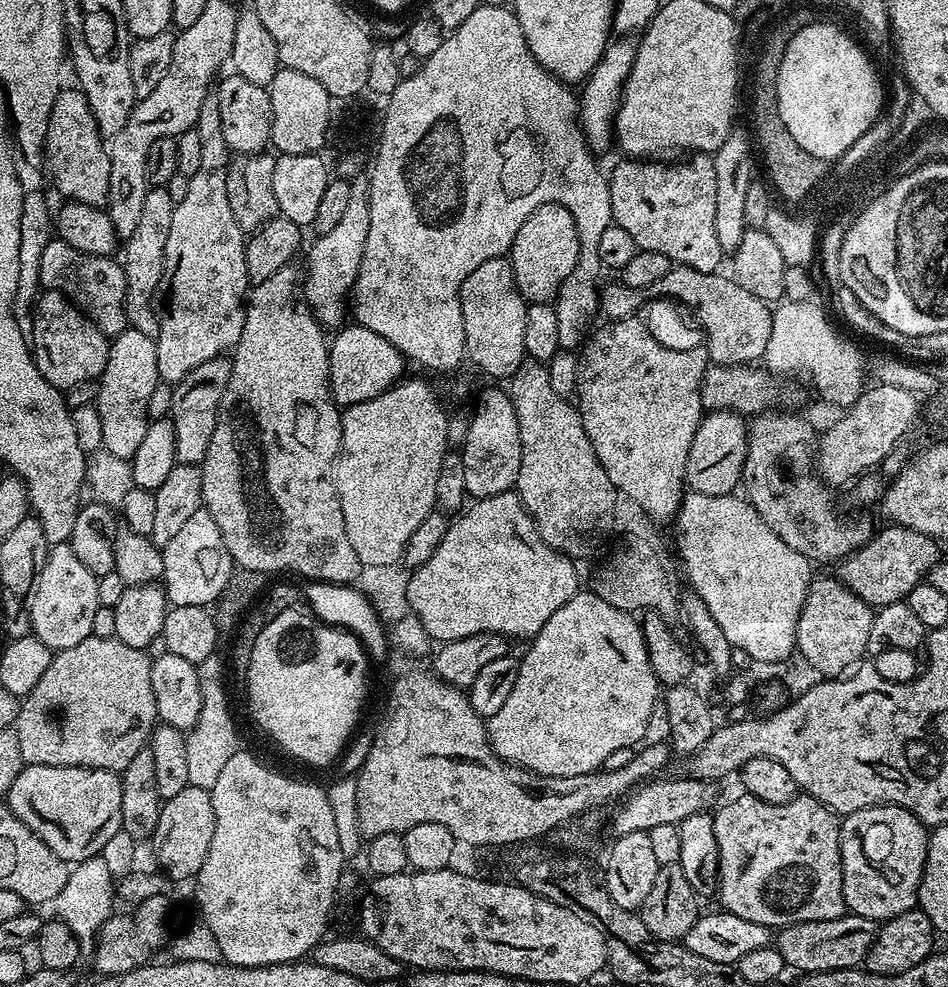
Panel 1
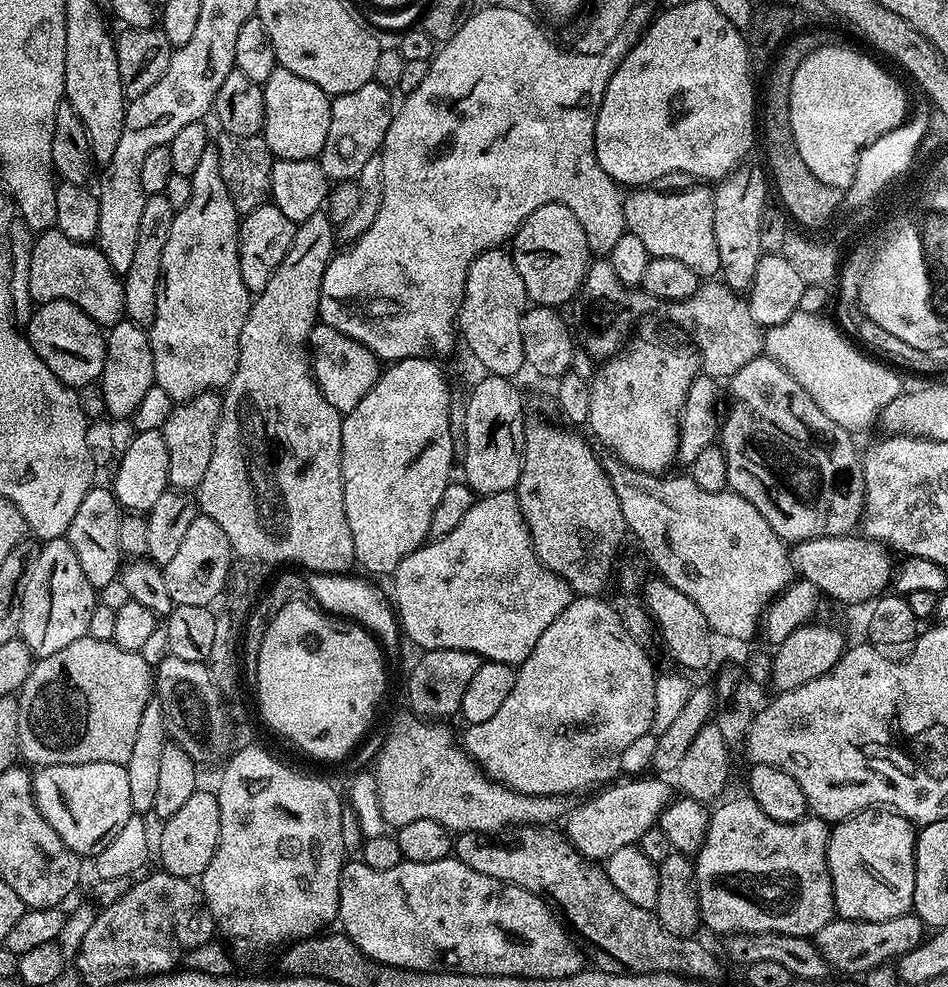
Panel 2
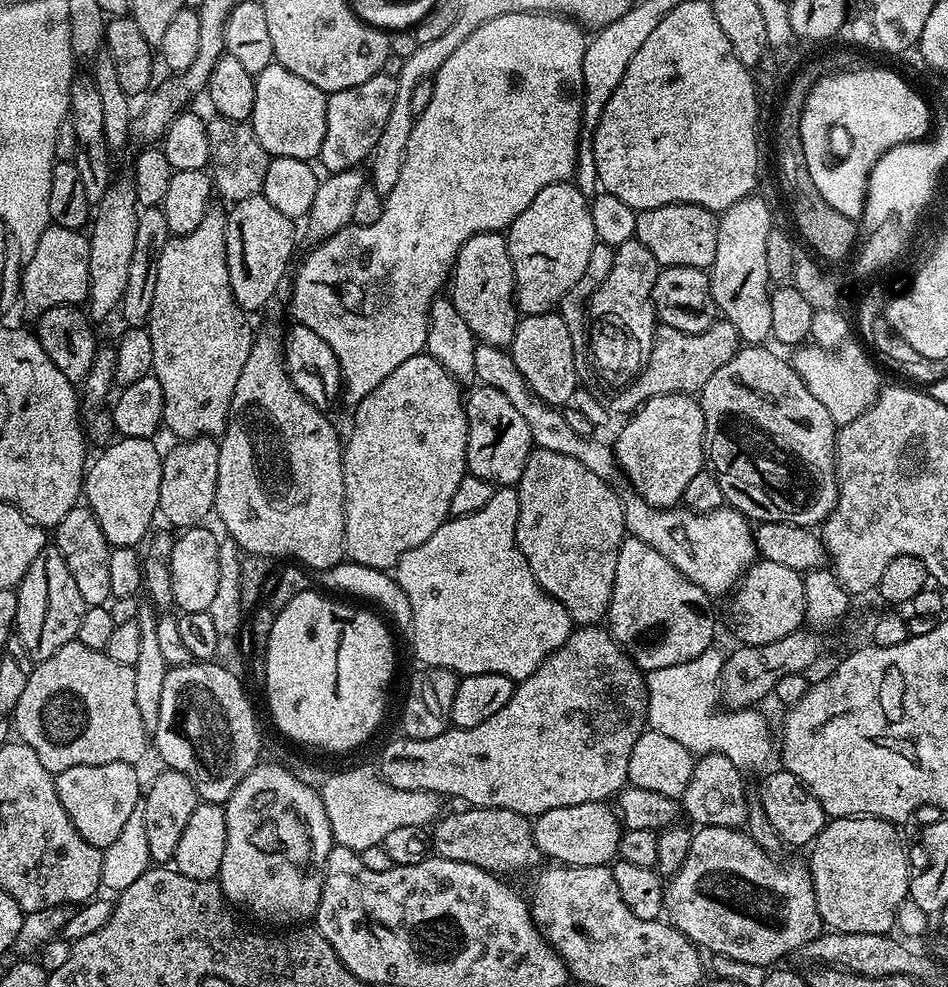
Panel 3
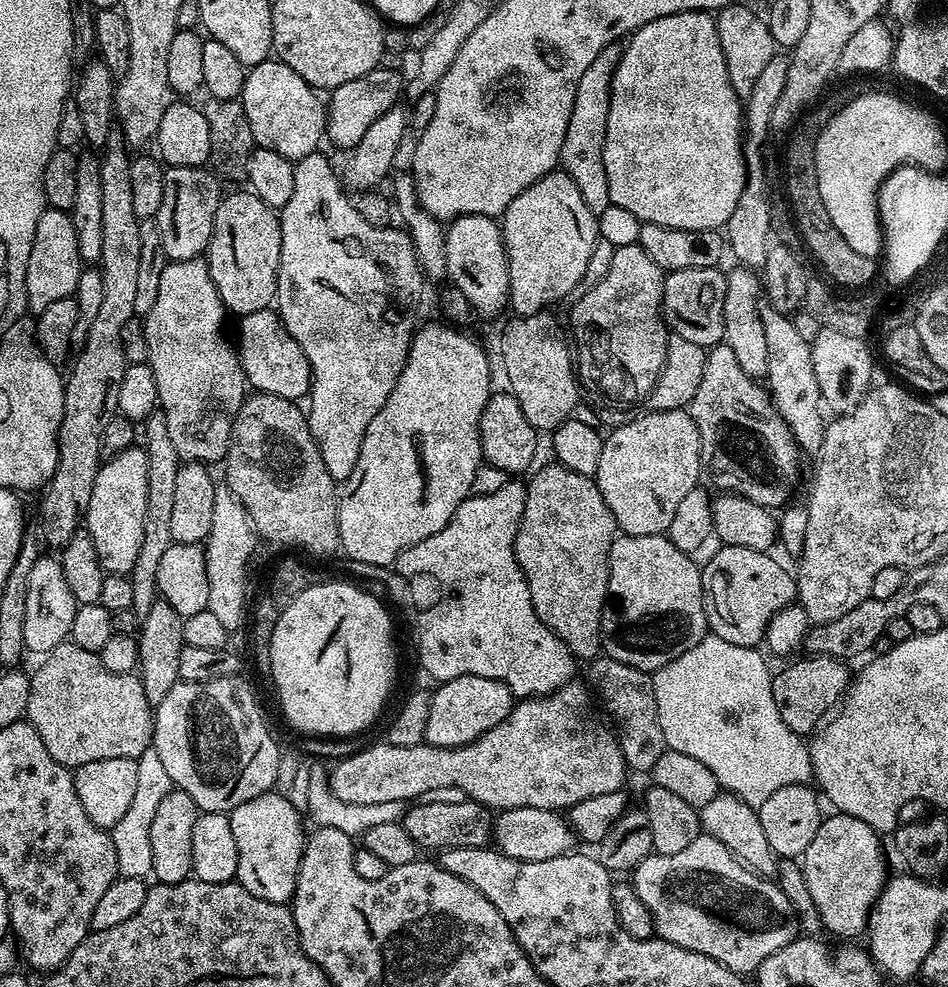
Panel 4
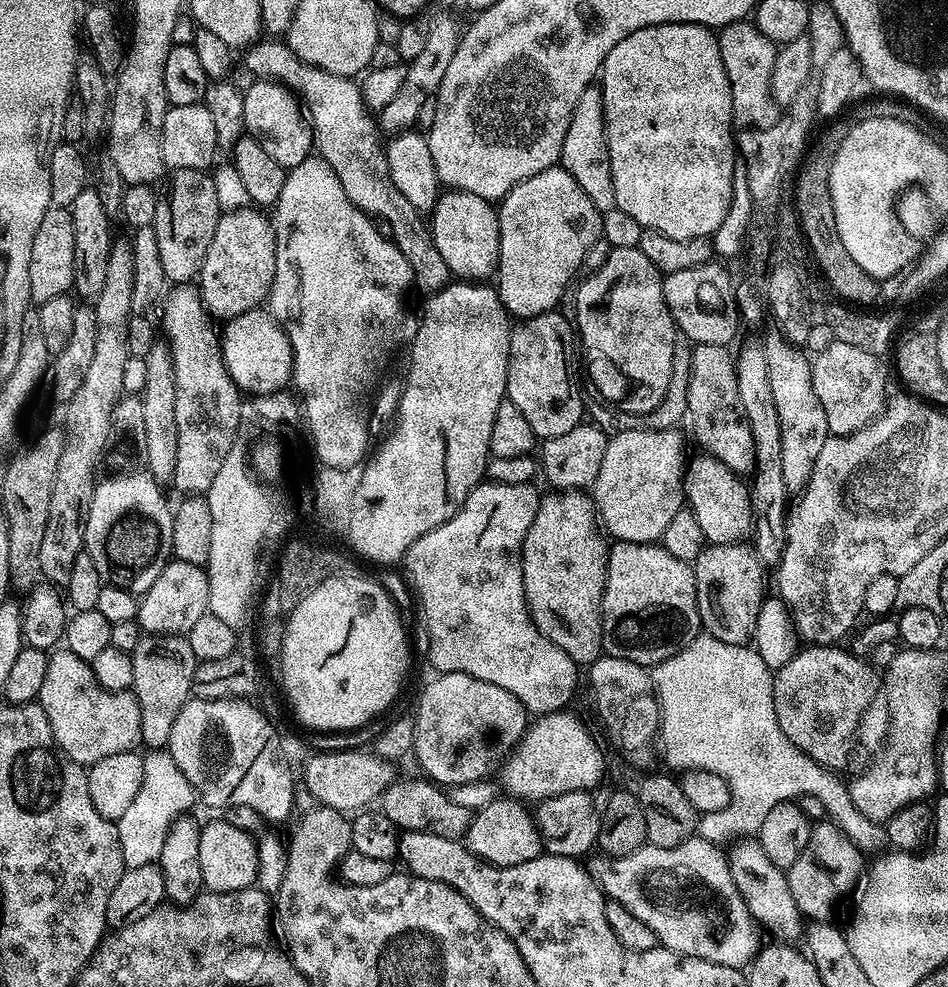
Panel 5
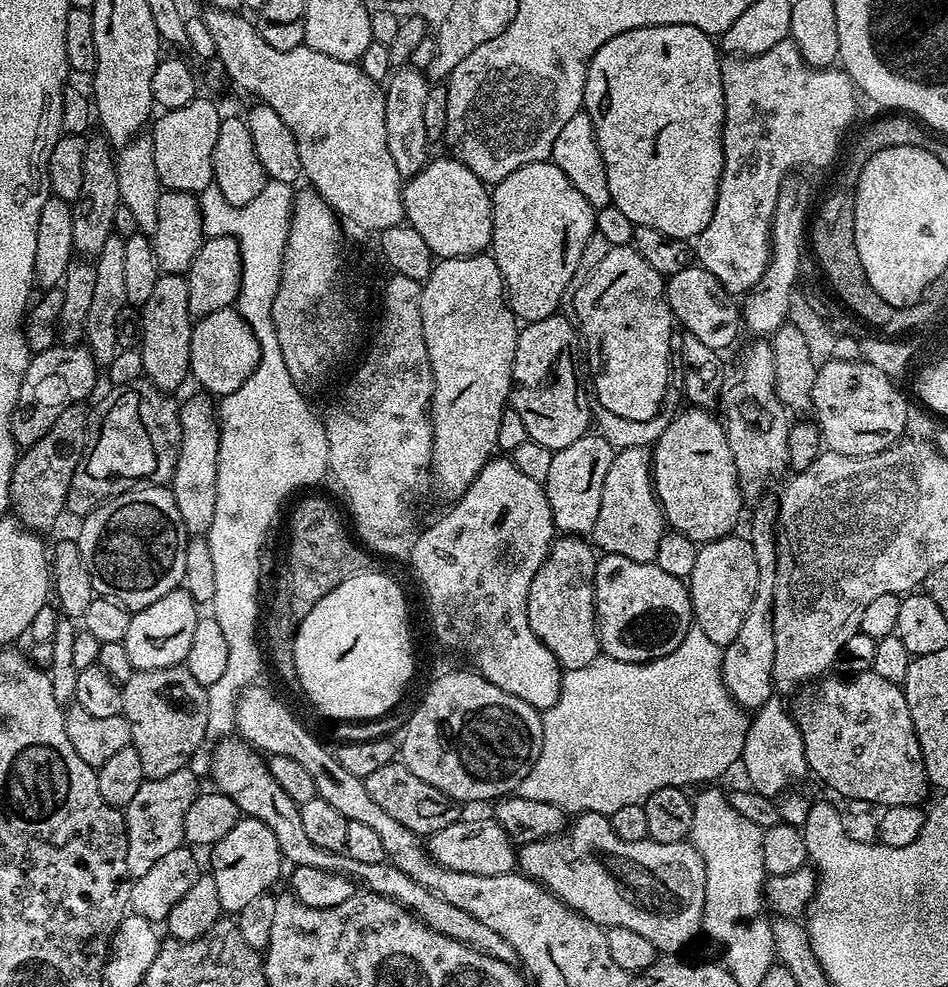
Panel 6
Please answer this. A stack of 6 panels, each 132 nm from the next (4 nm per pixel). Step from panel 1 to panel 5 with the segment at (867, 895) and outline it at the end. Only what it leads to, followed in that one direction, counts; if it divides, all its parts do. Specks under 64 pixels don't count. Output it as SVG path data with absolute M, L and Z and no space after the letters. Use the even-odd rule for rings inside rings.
M831 822L817 823L806 842L806 850L802 850L802 854L798 854L798 859L794 861L794 866L786 870L790 894L794 894L794 902L801 914L812 922L827 921L831 917L828 915L831 914L832 907L852 887L857 887L866 868L866 860L864 864L863 859L865 857L861 851L838 826Z

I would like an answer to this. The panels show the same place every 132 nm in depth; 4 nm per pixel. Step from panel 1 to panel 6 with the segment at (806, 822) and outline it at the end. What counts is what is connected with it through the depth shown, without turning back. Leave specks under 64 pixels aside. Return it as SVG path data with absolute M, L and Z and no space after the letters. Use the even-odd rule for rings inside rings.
M581 812L559 836L548 836L523 845L518 852L518 868L523 875L539 880L542 887L553 892L566 906L580 912L590 922L607 930L626 926L654 942L657 953L680 954L684 947L702 932L706 902L706 866L691 843L659 844L646 839L642 842L622 842L614 834L612 821L597 812Z

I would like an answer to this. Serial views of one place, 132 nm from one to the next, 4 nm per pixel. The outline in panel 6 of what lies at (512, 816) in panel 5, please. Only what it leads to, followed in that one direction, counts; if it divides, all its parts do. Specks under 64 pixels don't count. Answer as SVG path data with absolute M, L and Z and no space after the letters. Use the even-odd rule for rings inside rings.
M458 818L446 830L438 830L433 836L427 837L428 855L437 864L450 870L458 870L466 874L506 874L513 871L518 864L518 848L514 841L502 830L495 818L488 820L464 820Z

